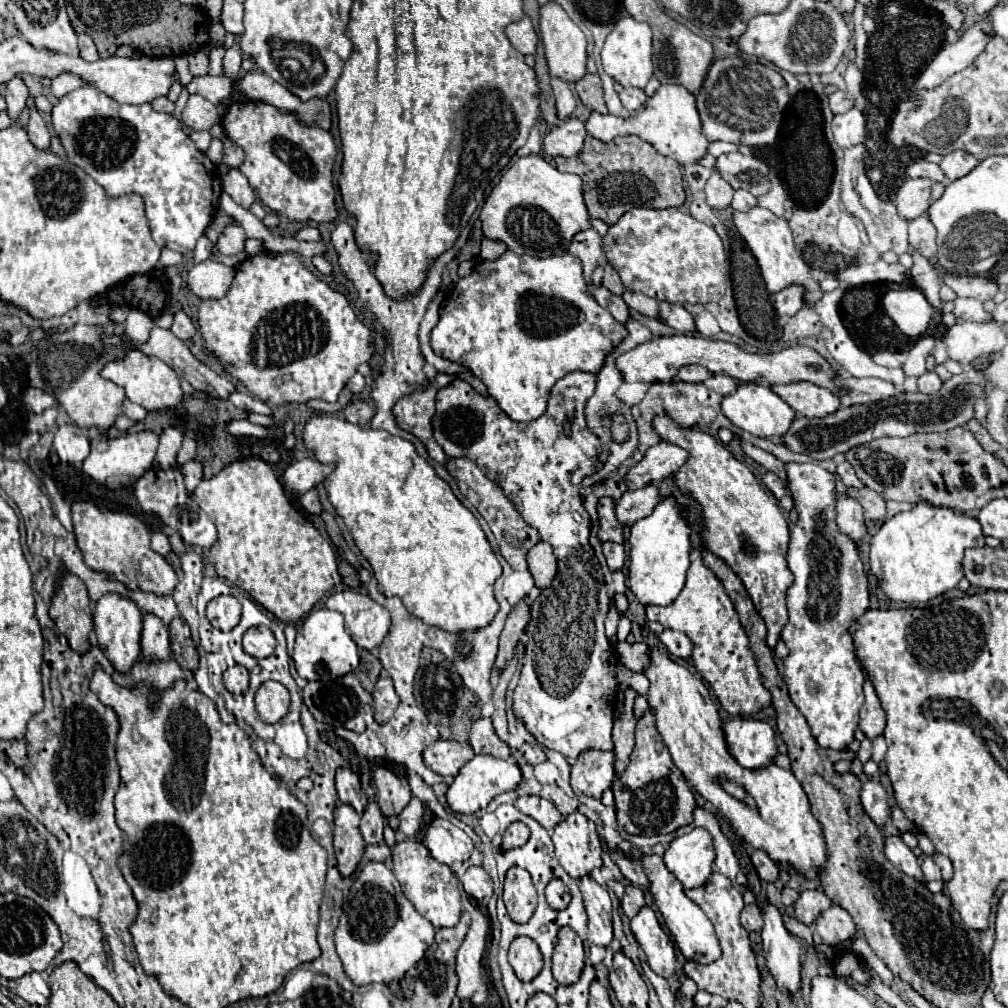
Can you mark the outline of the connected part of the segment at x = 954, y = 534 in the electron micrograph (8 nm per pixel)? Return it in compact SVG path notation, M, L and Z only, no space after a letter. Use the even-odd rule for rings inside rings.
M928 503L898 513L884 521L870 543L870 571L880 581L884 595L900 603L926 603L954 589L962 573L962 559L968 547L984 547L985 537L976 517L960 515L946 507Z

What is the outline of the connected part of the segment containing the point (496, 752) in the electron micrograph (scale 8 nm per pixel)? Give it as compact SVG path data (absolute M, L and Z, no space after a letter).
M480 717L470 731L470 747L474 749L474 753L484 753L484 755L492 755L492 757L500 757L500 759L508 759L510 757L510 749L506 743L502 743L496 737L496 731L492 727L492 721L488 717Z

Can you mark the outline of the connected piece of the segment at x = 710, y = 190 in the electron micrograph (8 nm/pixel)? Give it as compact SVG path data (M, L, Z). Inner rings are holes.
M714 171L712 177L708 179L706 187L704 187L706 203L708 203L712 209L726 209L726 207L730 207L732 195L734 195L734 189Z

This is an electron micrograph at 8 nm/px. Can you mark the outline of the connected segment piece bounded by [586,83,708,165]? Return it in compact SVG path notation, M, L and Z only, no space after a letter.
M660 85L658 91L646 101L644 111L640 111L634 117L620 119L612 115L600 115L592 113L590 119L586 121L586 131L594 139L600 139L604 143L612 141L618 135L636 135L644 141L648 141L660 155L672 157L680 165L690 165L696 163L702 155L706 155L708 149L708 139L700 131L700 117L696 111L696 97L686 91L682 85Z

